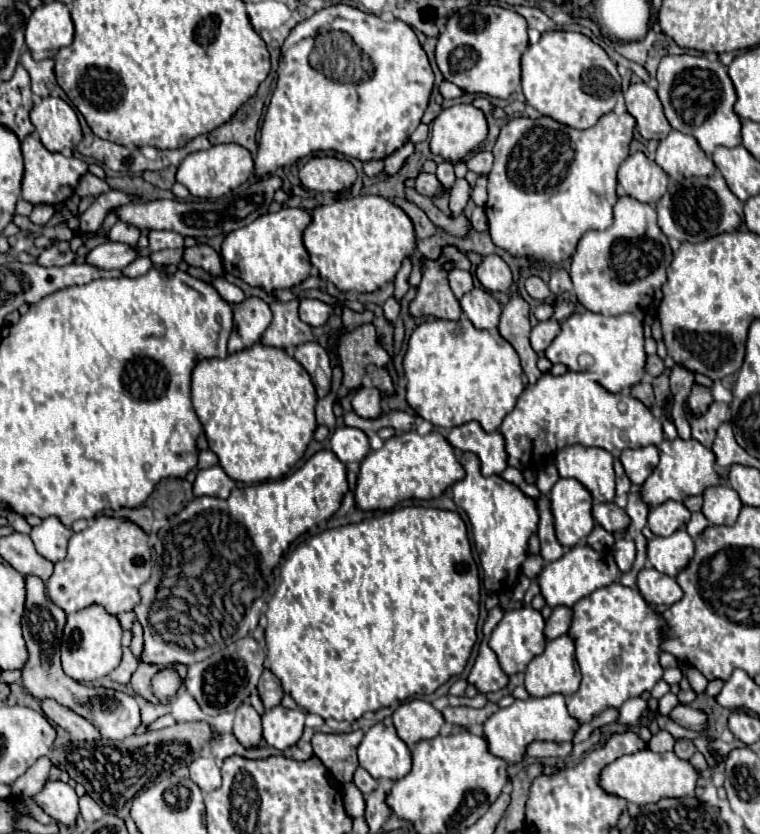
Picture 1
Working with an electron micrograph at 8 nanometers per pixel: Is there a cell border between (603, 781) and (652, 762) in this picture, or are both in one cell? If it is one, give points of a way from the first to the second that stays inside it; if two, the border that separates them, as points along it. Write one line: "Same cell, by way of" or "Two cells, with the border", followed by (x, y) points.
Same cell, by way of (629, 776)

